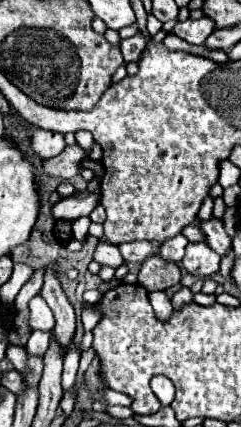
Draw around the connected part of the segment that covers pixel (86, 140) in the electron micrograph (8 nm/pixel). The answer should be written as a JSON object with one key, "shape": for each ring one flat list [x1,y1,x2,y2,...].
{"shape":[[79,130,79,132,75,132,75,140,77,140,77,144,79,144,79,146,85,150,85,156,89,158,91,144,95,144,95,140,93,140,91,132,87,132,87,130]]}

